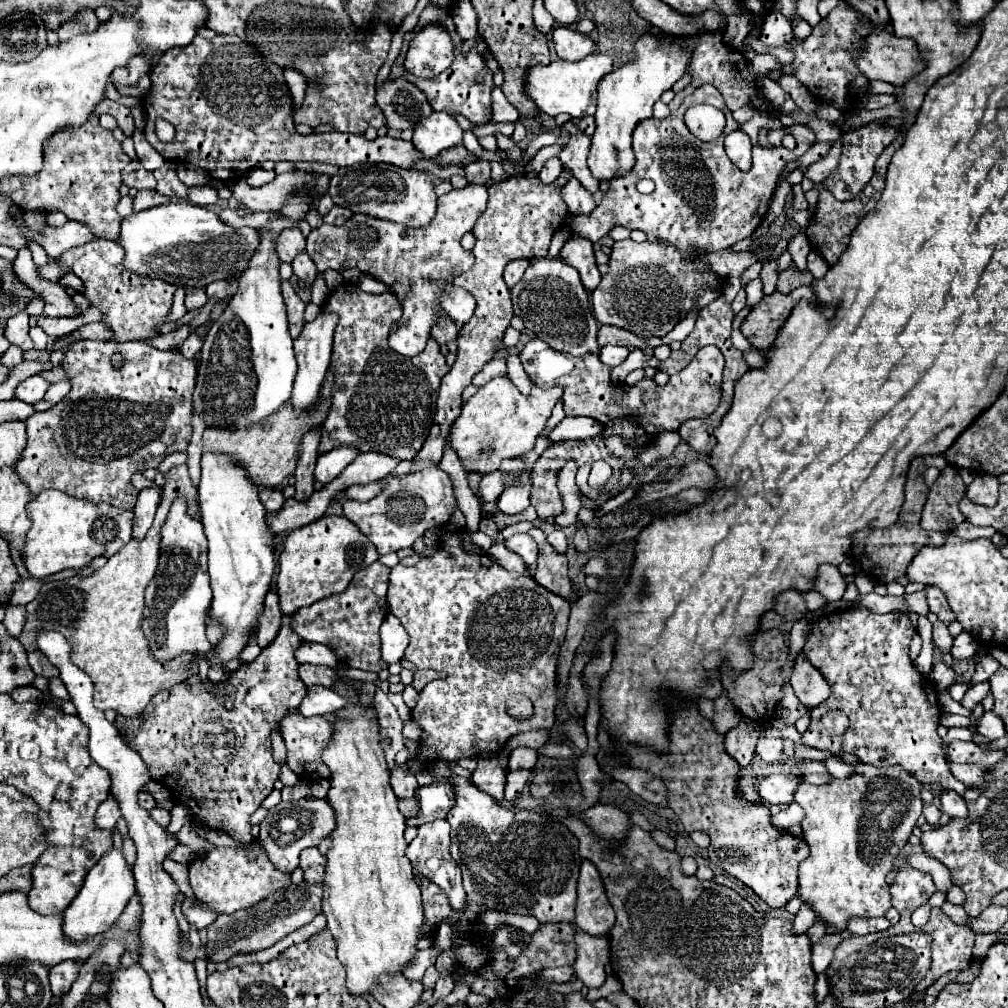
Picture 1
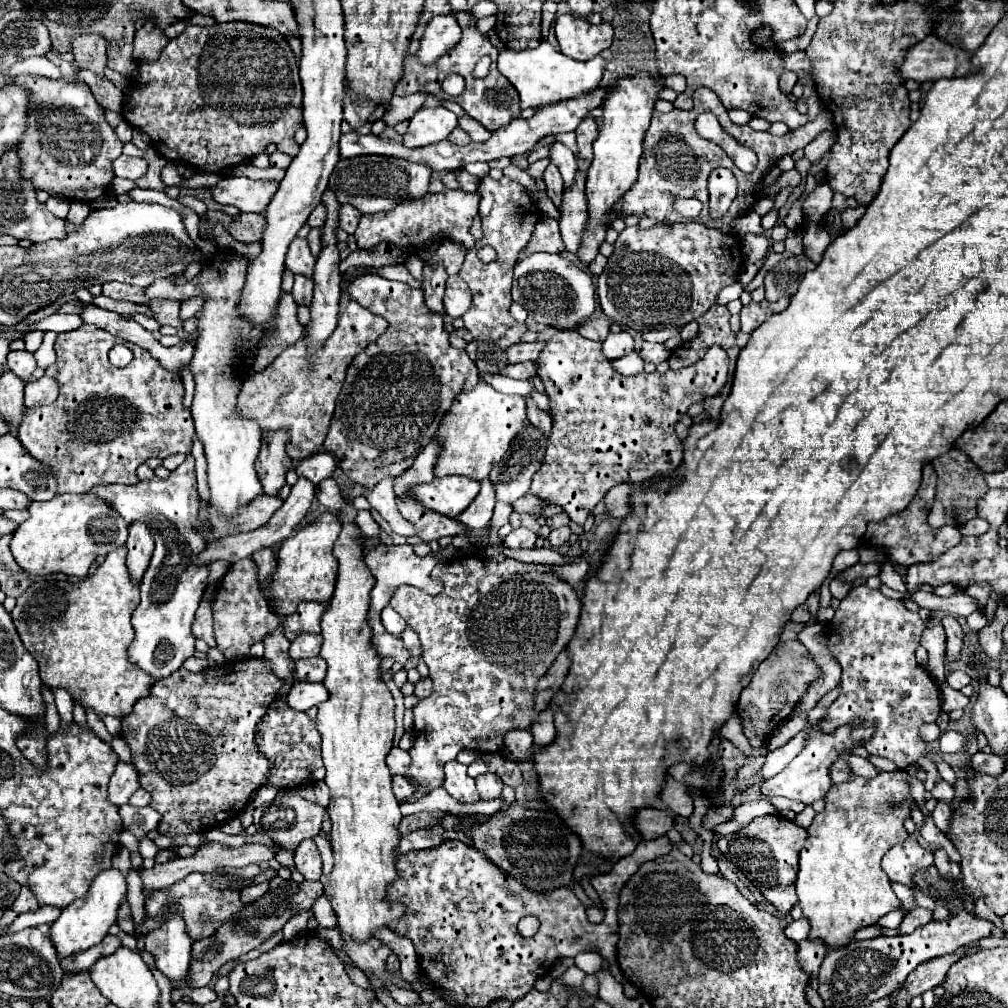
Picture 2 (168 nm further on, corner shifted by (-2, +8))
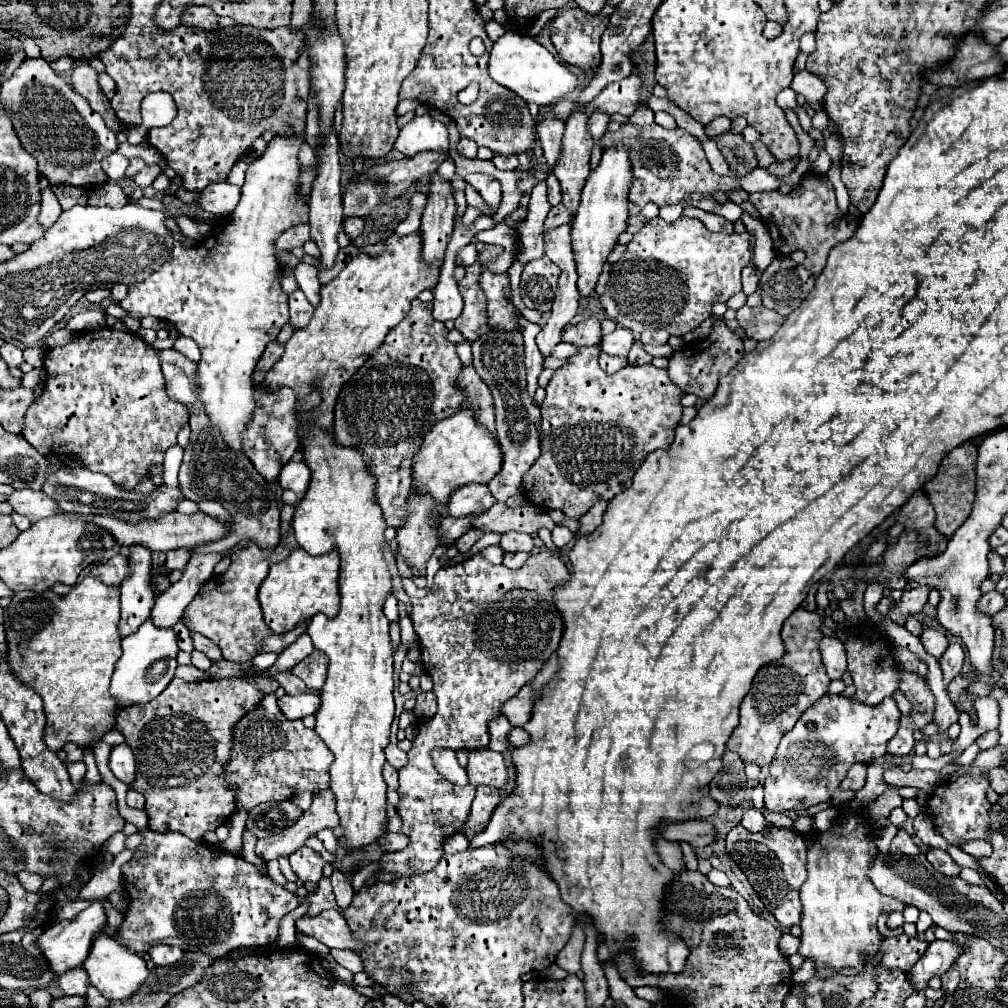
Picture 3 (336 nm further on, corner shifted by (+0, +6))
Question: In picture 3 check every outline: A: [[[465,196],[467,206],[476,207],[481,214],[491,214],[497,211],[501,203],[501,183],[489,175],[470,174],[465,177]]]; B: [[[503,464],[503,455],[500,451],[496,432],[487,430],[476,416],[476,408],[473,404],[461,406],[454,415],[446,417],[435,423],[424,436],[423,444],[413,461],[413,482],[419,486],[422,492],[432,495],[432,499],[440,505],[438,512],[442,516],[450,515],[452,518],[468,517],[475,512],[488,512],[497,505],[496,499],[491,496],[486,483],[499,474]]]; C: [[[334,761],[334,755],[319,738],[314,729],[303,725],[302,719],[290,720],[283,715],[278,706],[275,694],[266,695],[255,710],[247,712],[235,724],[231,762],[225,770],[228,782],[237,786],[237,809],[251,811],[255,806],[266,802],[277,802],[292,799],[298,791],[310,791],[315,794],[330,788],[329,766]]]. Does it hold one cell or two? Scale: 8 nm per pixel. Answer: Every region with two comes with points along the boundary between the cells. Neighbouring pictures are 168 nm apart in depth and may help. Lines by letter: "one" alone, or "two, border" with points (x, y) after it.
A: two, border (467, 184), (470, 184), (477, 191), (491, 212)
B: two, border (485, 484), (469, 482), (455, 488), (445, 500), (444, 507), (447, 513)
C: one

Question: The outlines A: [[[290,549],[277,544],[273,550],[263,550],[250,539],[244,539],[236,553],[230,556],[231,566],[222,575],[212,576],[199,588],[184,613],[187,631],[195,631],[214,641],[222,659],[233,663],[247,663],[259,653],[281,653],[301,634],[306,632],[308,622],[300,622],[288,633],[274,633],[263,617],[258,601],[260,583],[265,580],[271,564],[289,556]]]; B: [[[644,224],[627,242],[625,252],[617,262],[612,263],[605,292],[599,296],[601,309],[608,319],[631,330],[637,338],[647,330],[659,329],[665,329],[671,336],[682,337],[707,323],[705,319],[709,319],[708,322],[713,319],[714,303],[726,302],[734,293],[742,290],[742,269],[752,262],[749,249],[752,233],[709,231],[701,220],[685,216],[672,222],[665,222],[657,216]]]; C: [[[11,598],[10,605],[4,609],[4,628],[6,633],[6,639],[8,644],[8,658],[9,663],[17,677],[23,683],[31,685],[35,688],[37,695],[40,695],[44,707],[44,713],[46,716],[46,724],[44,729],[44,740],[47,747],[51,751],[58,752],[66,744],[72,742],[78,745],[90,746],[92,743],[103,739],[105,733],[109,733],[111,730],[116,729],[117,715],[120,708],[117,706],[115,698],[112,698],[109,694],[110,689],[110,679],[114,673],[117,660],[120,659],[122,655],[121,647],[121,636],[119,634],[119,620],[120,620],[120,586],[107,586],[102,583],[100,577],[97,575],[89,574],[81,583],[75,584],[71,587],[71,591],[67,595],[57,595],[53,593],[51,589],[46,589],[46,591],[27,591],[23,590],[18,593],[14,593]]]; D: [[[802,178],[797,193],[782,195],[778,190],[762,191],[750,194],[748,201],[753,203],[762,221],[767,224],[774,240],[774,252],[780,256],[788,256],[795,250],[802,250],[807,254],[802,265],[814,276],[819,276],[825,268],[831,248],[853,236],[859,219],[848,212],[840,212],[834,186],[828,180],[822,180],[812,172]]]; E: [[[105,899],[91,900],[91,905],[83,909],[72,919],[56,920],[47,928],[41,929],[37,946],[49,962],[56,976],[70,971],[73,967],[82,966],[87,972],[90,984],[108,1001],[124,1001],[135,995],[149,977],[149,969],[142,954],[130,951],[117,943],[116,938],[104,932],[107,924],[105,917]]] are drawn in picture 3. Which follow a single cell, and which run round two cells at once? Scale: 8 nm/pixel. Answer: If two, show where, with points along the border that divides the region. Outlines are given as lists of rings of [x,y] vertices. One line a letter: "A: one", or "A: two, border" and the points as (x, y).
A: one
B: one
C: one
D: one
E: two, border (103, 932), (92, 941), (82, 965)

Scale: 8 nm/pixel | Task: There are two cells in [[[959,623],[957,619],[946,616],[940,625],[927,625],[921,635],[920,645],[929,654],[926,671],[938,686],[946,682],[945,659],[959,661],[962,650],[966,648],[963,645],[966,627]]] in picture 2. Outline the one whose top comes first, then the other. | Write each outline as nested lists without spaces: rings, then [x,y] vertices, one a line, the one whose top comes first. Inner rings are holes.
[[[943,617],[941,624],[943,624],[946,633],[946,659],[949,661],[959,661],[961,659],[961,652],[966,648],[963,645],[963,637],[965,637],[966,627],[959,624],[960,622],[951,617]]]
[[[943,624],[927,625],[920,639],[920,645],[929,654],[926,671],[938,686],[946,682],[946,671],[944,670],[946,659],[946,633]]]

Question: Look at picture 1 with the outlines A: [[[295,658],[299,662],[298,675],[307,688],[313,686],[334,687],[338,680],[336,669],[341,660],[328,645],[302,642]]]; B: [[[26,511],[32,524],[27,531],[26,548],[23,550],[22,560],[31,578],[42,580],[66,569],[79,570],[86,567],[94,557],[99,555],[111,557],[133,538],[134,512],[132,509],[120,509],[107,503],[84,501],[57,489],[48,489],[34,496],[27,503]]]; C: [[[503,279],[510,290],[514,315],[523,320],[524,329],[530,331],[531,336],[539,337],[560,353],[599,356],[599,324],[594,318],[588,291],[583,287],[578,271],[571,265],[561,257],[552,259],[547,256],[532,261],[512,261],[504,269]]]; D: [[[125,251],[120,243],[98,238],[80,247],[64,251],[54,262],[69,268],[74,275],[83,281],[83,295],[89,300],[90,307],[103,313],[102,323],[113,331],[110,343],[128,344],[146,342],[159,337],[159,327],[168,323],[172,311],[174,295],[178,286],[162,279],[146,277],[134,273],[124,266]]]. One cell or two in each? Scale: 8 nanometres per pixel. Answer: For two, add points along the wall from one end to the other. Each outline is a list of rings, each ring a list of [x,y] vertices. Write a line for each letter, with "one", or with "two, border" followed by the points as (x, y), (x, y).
A: two, border (300, 664), (326, 665), (335, 670)
B: one
C: two, border (531, 261), (524, 270), (522, 277), (509, 289)
D: one

